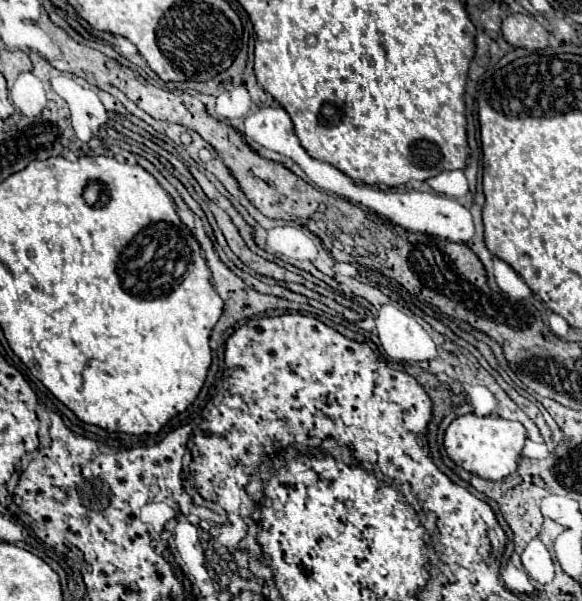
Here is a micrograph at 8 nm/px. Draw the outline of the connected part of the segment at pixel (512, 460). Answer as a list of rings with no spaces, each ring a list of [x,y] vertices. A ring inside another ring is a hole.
[[[463,414],[455,418],[443,434],[443,446],[447,450],[447,456],[457,466],[467,470],[469,474],[477,474],[483,480],[501,480],[515,472],[525,440],[525,428],[519,422],[511,422],[499,416],[479,418],[475,414]]]

